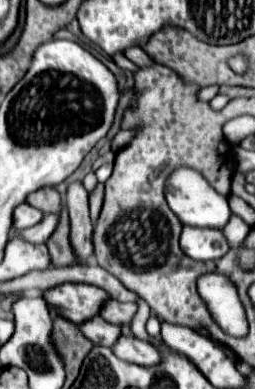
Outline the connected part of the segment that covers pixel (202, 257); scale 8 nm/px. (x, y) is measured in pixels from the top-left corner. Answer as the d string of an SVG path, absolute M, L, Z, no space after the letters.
M184 227L180 237L180 247L184 255L194 261L212 261L220 259L228 253L228 243L218 229L198 229L198 227Z

